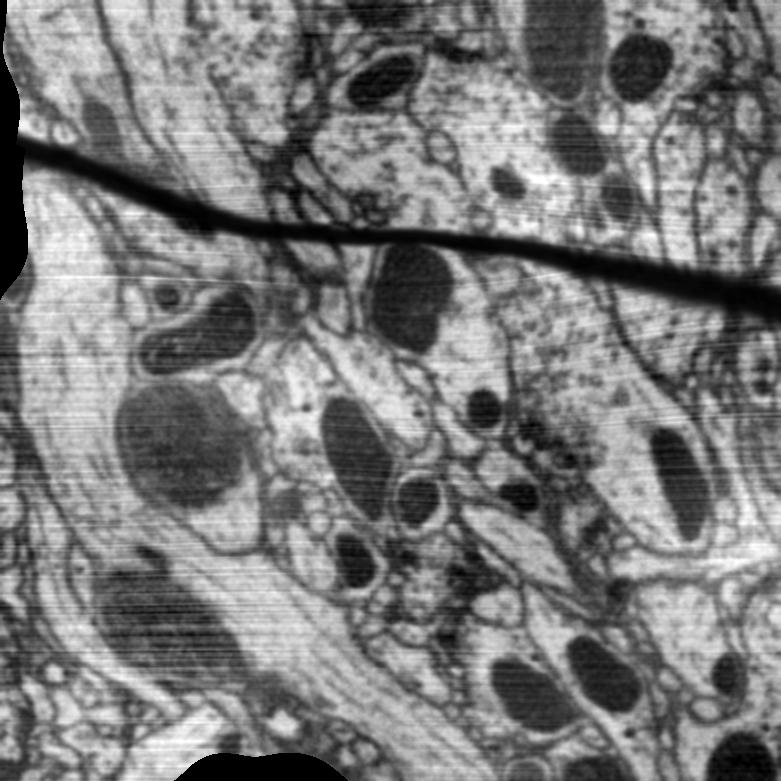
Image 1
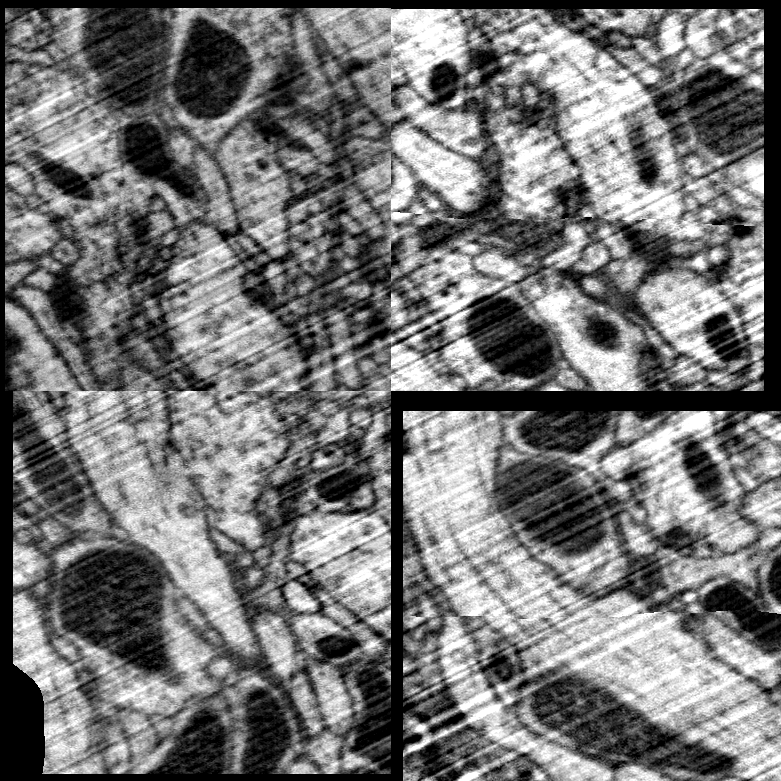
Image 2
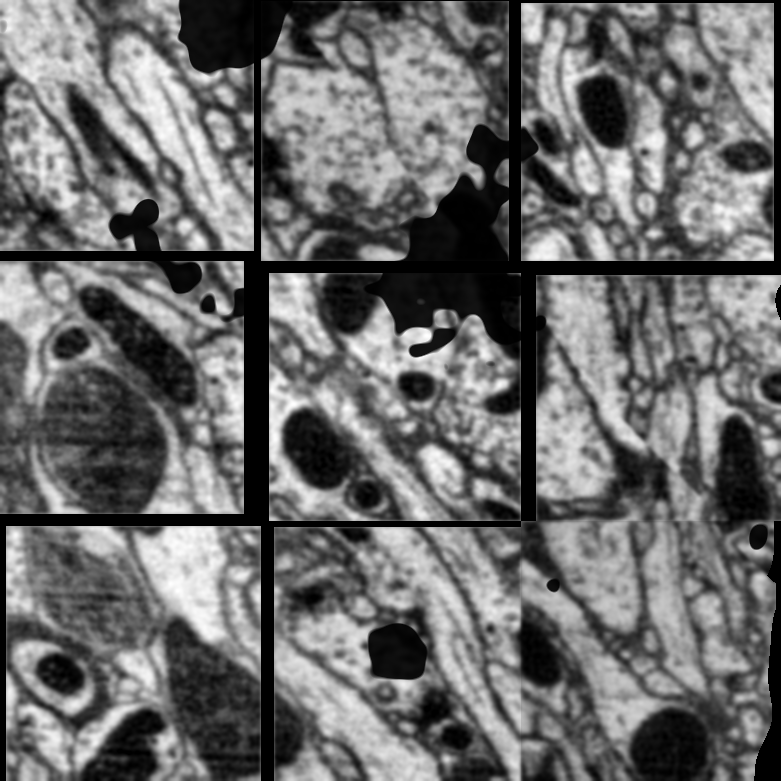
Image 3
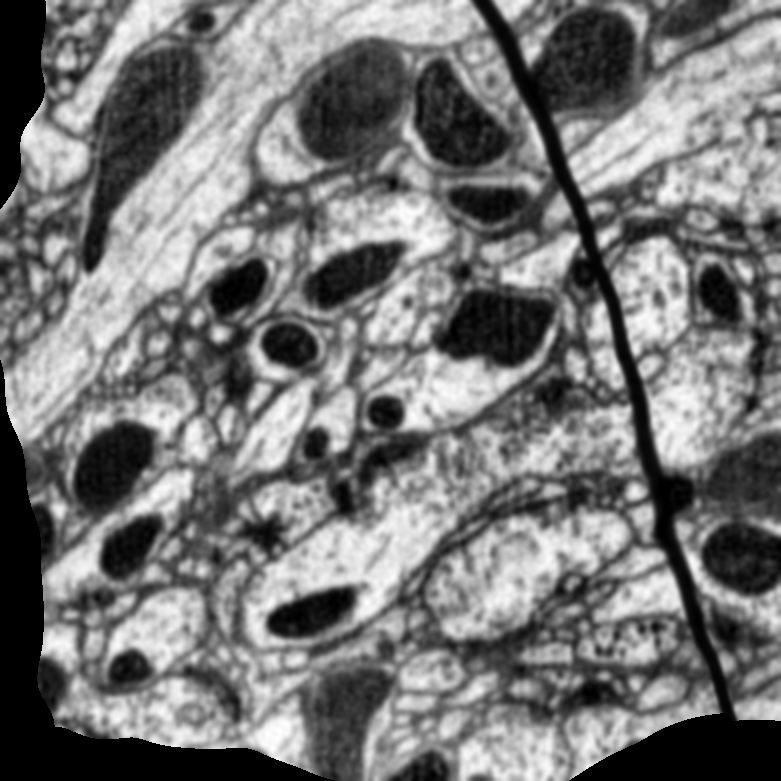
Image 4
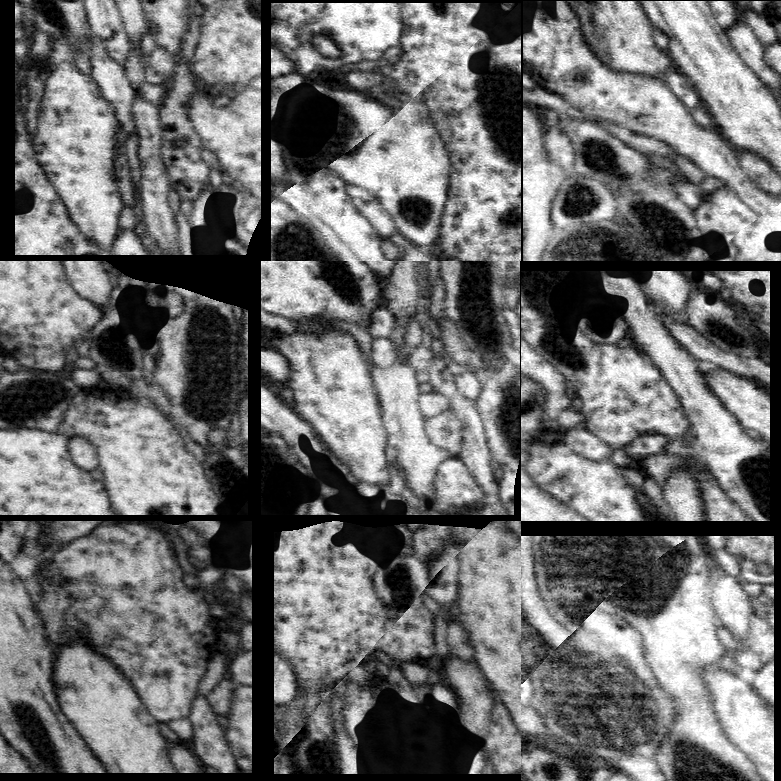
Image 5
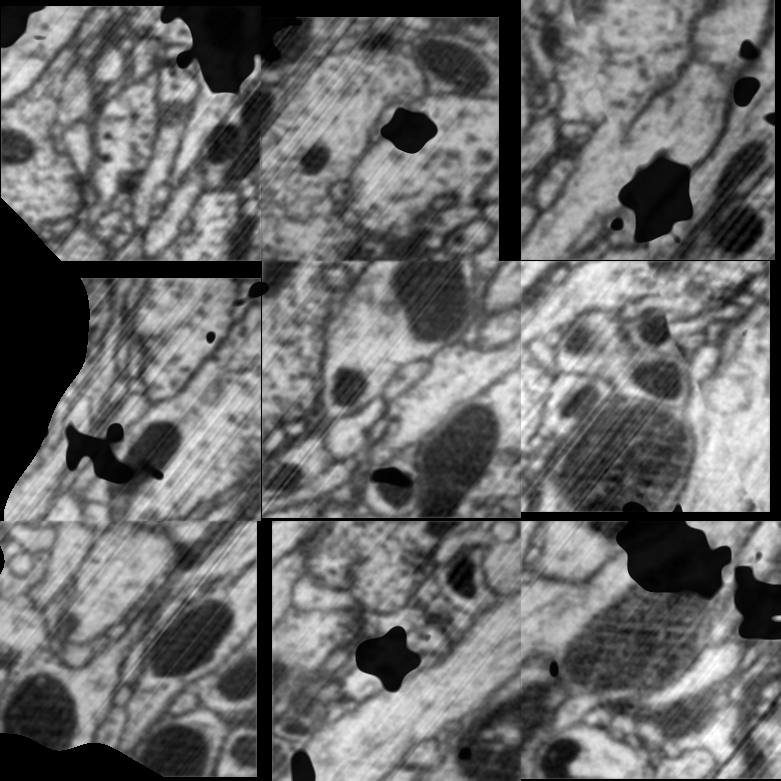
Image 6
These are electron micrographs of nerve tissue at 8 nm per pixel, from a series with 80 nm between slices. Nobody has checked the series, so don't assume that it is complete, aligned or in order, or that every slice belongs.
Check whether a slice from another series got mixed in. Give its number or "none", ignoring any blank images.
none

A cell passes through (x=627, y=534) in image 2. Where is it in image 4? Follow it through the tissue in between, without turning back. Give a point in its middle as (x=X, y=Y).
(x=317, y=193)

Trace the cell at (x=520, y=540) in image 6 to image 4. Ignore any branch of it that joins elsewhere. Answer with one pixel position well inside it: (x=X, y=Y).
(x=214, y=256)

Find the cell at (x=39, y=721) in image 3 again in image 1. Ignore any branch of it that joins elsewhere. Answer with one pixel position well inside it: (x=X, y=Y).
(x=108, y=755)

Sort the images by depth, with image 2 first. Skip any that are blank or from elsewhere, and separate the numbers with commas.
2, 4, 1, 6, 5, 3

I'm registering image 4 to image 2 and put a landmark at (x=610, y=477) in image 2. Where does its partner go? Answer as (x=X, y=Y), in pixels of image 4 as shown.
(x=383, y=158)

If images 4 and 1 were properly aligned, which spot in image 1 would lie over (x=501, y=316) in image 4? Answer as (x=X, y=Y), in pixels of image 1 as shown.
(x=399, y=295)

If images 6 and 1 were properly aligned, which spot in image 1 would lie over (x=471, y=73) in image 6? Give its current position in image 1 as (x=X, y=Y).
(x=366, y=82)

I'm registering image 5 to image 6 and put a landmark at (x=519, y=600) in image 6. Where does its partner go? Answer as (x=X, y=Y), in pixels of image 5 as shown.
(x=737, y=681)

